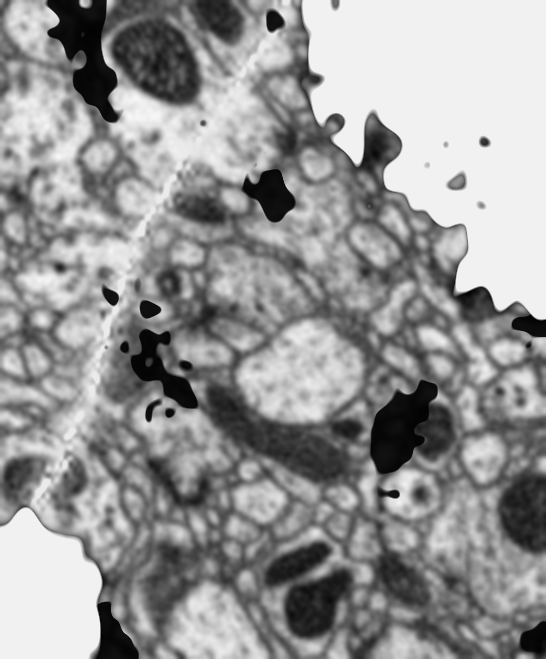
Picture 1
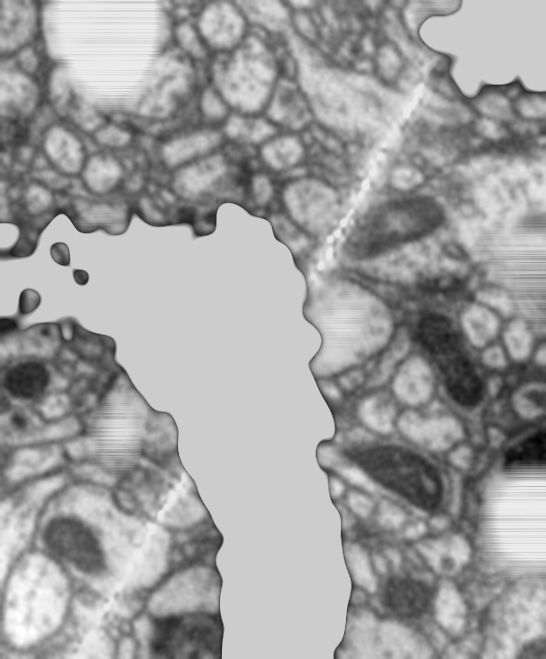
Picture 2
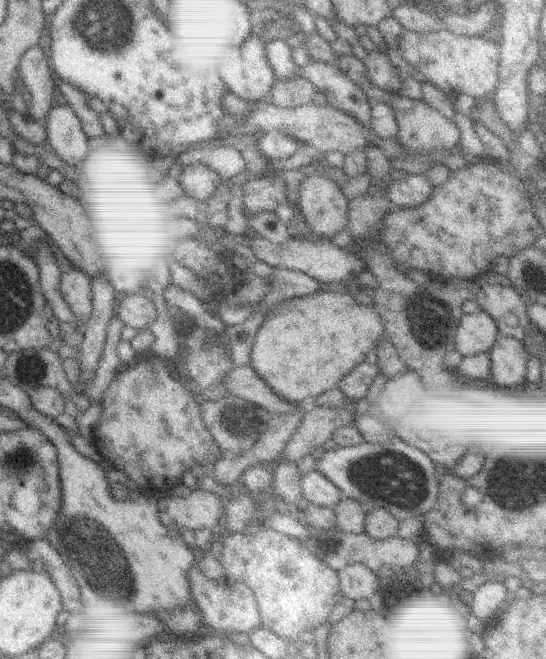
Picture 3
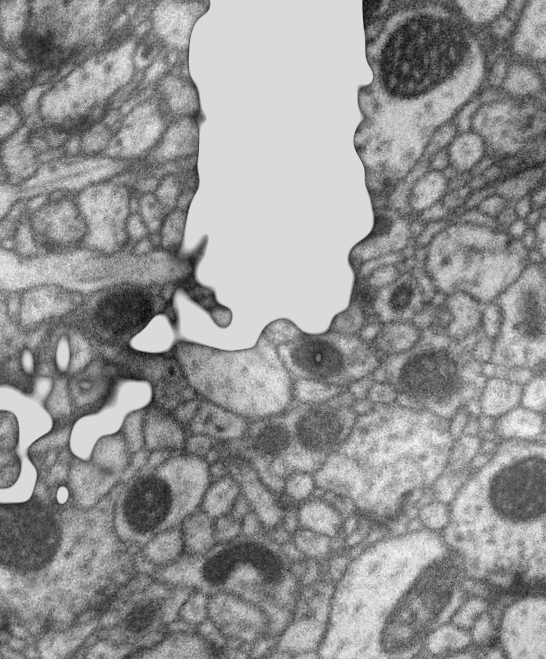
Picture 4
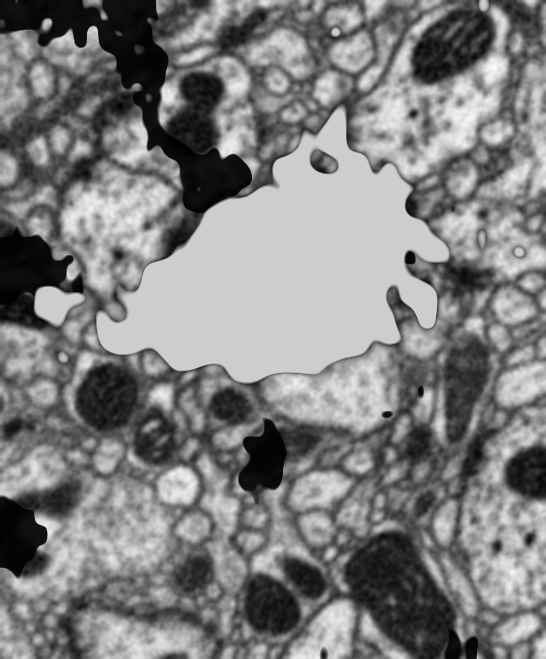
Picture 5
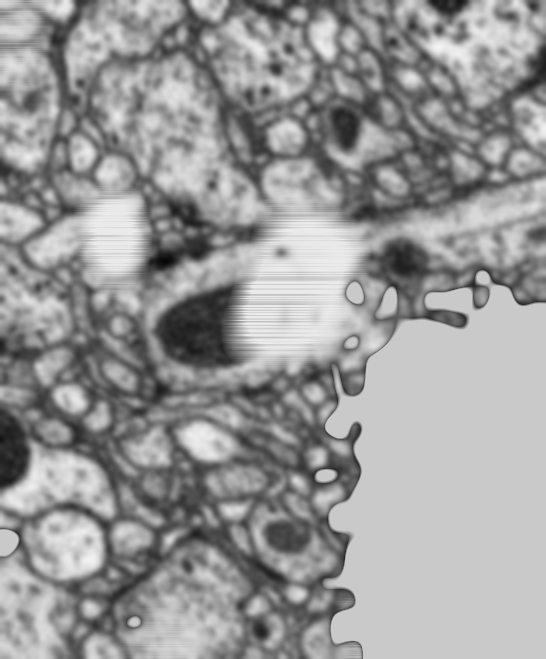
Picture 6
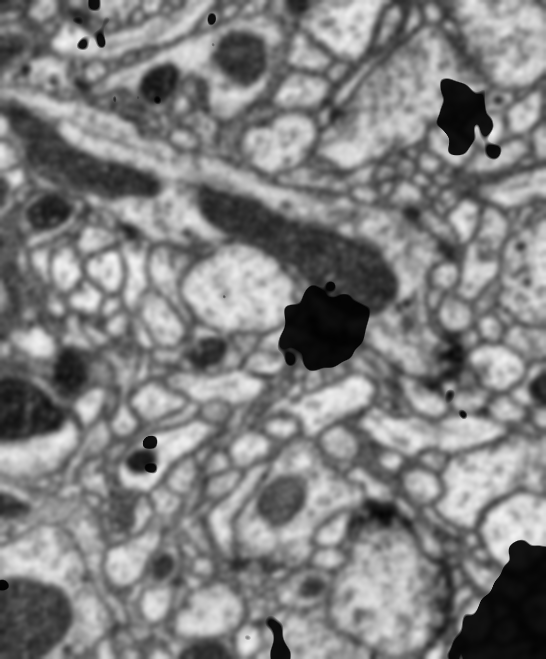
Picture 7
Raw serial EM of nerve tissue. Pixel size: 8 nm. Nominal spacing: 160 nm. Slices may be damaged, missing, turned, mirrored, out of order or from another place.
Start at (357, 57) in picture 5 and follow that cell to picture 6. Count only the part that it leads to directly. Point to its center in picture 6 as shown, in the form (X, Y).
(209, 0)

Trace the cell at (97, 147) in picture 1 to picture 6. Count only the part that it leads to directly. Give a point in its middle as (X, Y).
(83, 155)

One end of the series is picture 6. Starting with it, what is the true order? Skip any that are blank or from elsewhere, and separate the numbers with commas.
6, 7, 2, 3, 4, 1, 5

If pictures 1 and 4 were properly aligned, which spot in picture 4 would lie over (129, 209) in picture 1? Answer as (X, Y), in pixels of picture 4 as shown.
(431, 201)

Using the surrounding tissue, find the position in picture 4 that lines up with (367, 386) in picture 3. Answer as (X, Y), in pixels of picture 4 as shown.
(168, 395)

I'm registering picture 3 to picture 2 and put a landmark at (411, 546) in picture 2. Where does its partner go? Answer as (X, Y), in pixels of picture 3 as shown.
(406, 554)

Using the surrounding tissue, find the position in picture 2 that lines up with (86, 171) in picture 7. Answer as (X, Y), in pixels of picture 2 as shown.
(511, 226)

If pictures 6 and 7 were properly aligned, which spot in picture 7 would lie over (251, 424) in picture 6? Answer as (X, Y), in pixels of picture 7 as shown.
(329, 374)

